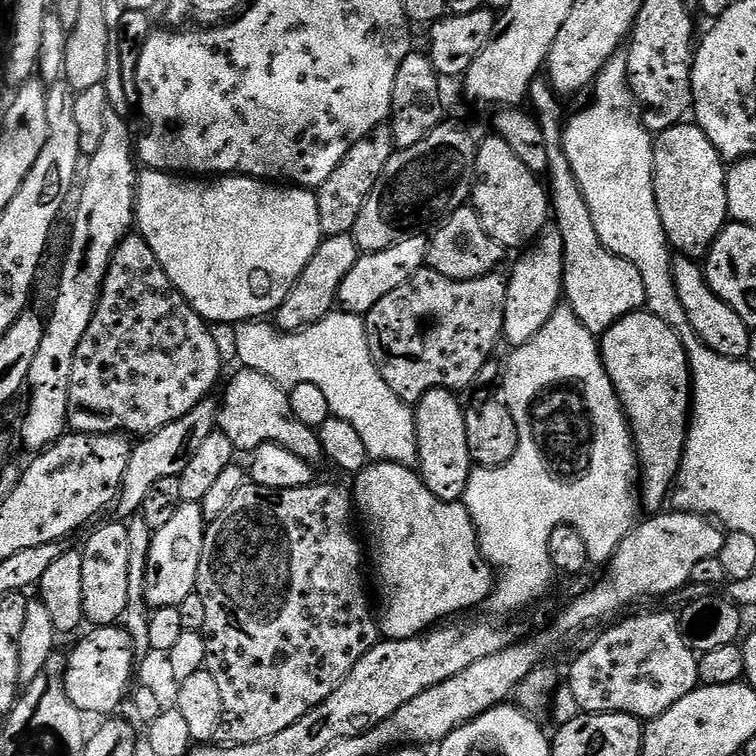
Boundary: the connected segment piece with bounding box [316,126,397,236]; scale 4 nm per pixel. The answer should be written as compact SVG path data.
M381 126L363 136L349 150L346 158L342 158L334 174L330 174L330 178L326 178L326 182L321 184L316 192L318 222L324 236L351 232L358 222L358 214L362 214L362 206L366 206L366 198L370 198L370 190L374 190L382 170L386 170L386 162L390 162L395 151L397 146L396 141L392 139L391 127Z

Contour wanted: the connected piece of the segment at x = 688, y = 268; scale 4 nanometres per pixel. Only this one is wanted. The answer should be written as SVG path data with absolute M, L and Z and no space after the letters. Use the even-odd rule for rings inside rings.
M673 255L672 273L674 274L674 286L678 290L678 298L682 301L682 310L686 310L686 318L690 318L690 326L694 326L694 334L702 338L714 354L722 354L722 358L731 360L743 360L750 350L750 338L753 333L746 322L738 318L738 310L734 310L714 290L710 290L708 279L704 277L704 269L697 261L688 256Z

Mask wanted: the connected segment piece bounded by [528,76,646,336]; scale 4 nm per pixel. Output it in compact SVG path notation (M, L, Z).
M539 76L533 80L528 102L533 106L531 109L538 119L546 143L548 168L546 182L549 189L550 210L564 244L563 293L567 305L579 321L593 335L600 336L614 321L646 306L646 288L638 268L632 262L614 255L608 248L603 247L601 239L598 238L585 195L578 186L570 160L565 154L563 126L566 122L566 112L564 116L558 99L560 98L556 90L545 77Z

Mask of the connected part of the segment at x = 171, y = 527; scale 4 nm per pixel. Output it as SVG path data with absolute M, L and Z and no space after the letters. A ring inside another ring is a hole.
M199 504L178 506L174 519L153 531L146 562L146 602L149 608L179 608L180 603L196 590L205 531L204 510Z

